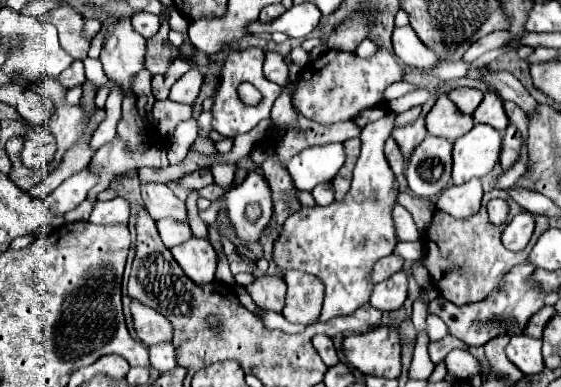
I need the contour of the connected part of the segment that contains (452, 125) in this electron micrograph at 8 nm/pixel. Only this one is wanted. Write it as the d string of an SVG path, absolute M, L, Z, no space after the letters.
M443 94L427 114L425 126L431 136L441 136L449 142L455 142L461 134L467 134L473 128L473 116L461 114L449 96Z

